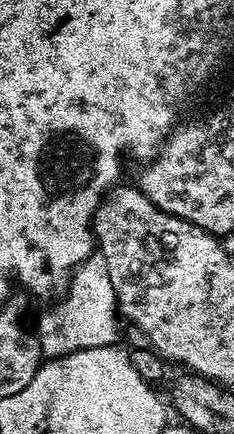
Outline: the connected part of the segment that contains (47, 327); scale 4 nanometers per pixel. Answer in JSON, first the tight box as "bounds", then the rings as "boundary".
{"bounds":[33,258,121,359],"boundary":[[[102,258],[81,261],[72,271],[68,284],[67,298],[49,314],[41,315],[33,328],[40,355],[53,359],[79,349],[118,345],[121,342],[121,315],[105,261]]]}

